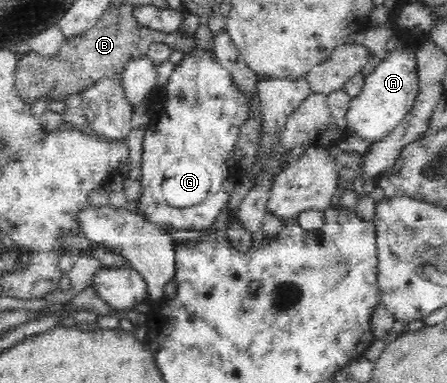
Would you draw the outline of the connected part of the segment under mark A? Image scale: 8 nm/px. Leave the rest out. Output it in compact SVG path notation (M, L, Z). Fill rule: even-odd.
M398 46L369 73L361 92L355 95L344 114L347 132L355 132L372 143L383 140L410 112L419 96L416 49Z

